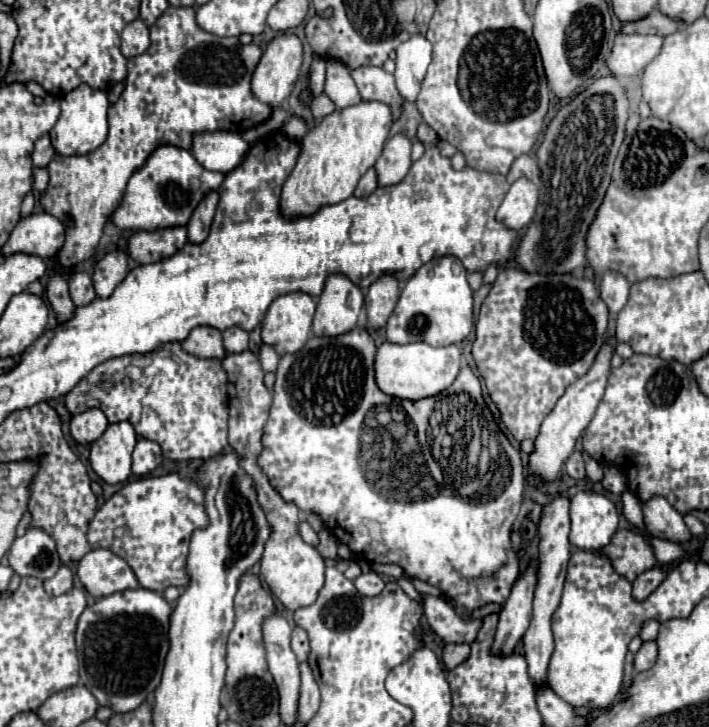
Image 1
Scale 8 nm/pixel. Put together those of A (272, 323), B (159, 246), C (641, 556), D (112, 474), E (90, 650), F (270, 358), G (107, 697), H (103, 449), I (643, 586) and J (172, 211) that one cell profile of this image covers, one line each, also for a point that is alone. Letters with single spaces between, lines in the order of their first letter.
A
B
C
D H
E G
F
I
J

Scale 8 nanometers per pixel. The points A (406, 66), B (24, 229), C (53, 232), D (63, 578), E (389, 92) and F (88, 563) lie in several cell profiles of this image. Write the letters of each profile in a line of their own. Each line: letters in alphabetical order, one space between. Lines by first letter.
A
B C
D
E
F

